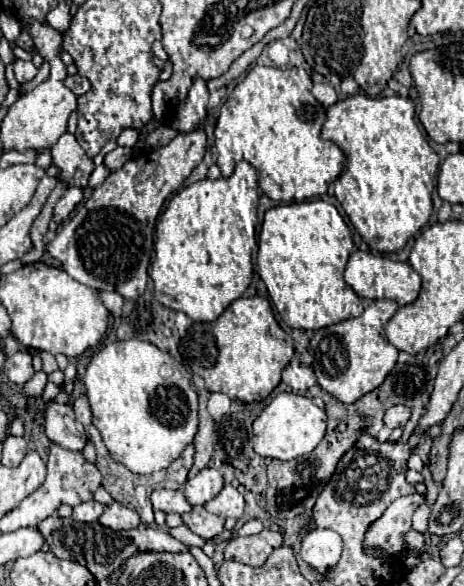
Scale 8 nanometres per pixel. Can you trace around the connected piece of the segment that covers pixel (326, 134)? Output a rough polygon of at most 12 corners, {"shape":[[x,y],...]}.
{"shape":[[352,95],[322,137],[333,194],[380,253],[430,219],[438,155],[412,99]]}

